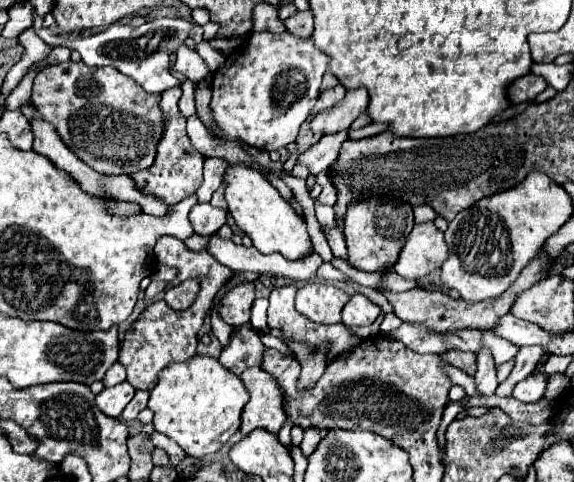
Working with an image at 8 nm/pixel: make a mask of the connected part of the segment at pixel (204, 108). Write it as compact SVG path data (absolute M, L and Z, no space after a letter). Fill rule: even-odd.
M196 84L196 112L200 116L200 120L204 122L204 126L212 126L212 114L210 114L210 88L208 84Z

